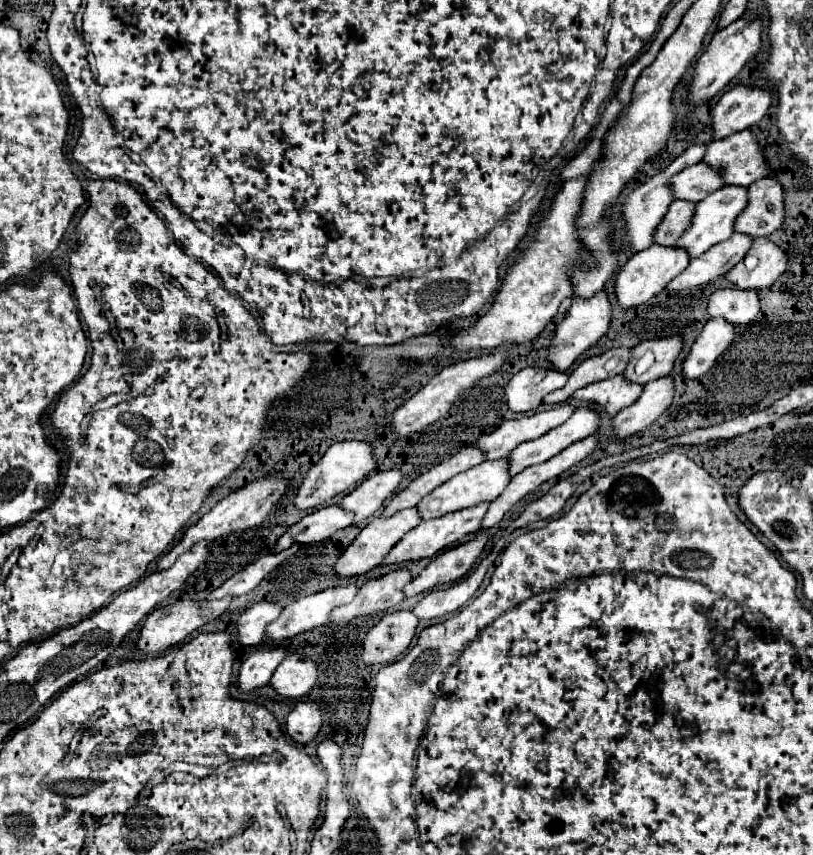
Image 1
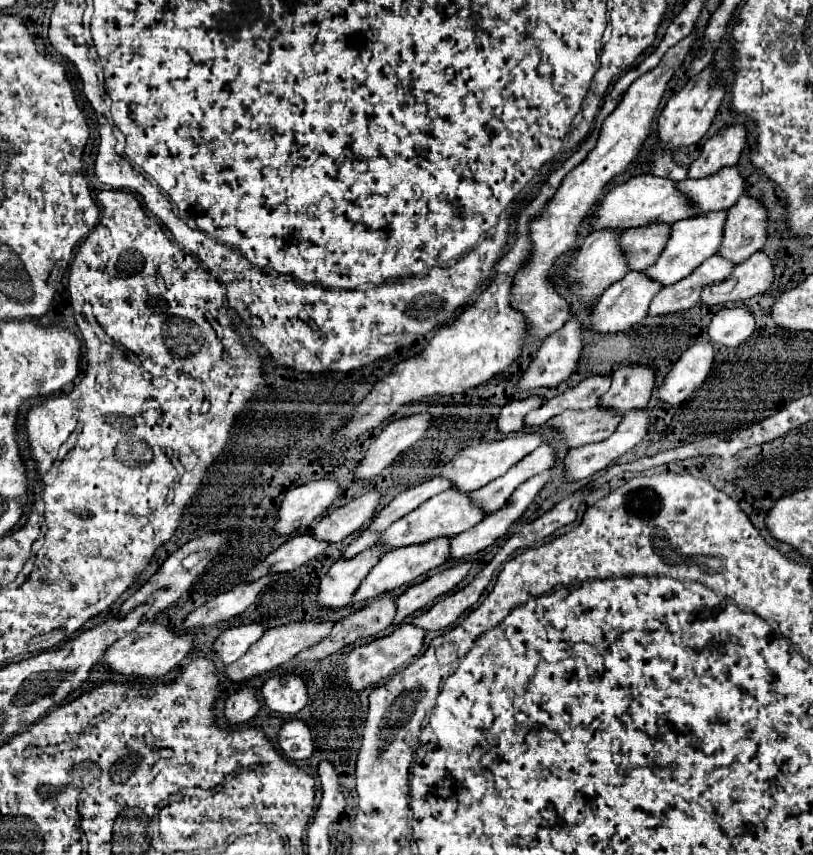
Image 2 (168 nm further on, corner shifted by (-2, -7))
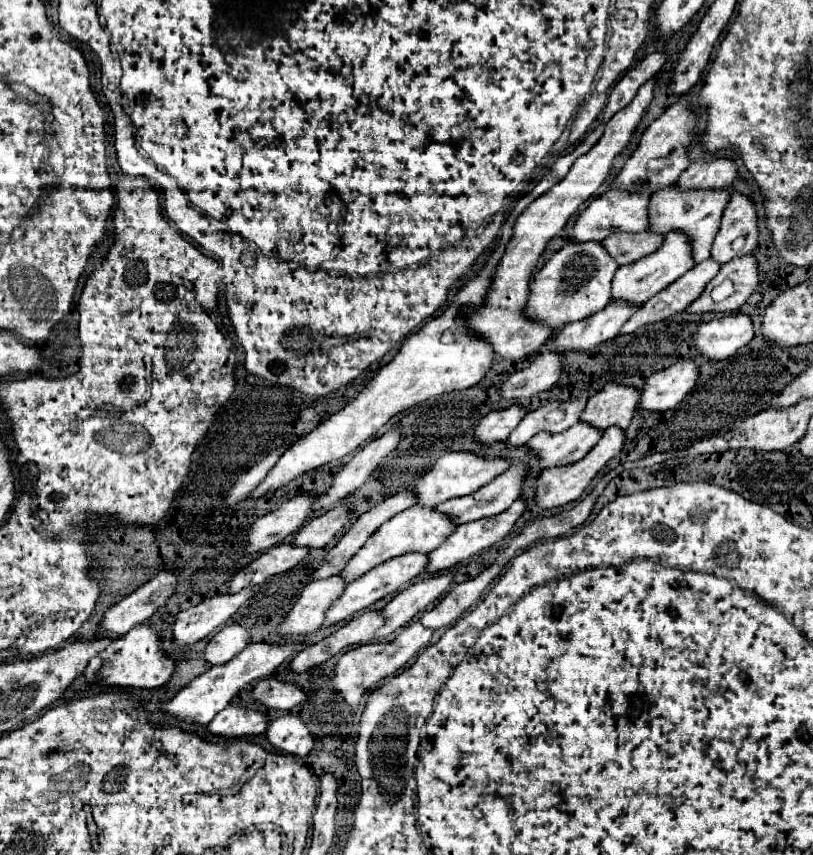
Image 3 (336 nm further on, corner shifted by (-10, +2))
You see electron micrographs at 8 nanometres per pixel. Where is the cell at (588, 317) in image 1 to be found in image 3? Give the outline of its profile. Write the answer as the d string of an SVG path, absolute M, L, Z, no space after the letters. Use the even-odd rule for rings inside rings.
M547 343L537 353L533 363L521 371L515 371L503 385L501 393L505 399L527 399L539 391L551 389L563 373L565 355L547 351Z

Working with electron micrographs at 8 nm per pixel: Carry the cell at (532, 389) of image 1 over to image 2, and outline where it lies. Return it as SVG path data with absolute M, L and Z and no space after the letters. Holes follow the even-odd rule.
M525 398L525 400L513 400L507 406L501 408L501 414L497 416L497 430L501 434L519 432L523 428L523 418L529 414L529 410L535 410L541 406L541 398Z

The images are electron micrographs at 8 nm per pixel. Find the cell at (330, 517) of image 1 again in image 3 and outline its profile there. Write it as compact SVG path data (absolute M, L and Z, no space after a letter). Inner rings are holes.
M281 543L265 551L261 557L251 561L245 569L241 569L229 583L229 593L237 593L247 585L259 585L271 575L283 573L293 569L299 561L305 559L305 555L311 549L307 547L295 547L293 543Z

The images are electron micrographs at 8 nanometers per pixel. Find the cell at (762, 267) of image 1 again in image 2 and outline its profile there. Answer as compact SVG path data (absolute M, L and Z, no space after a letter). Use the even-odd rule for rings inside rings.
M763 252L747 258L743 264L737 264L731 272L731 278L737 282L731 294L711 294L709 286L701 292L701 304L717 306L737 300L747 300L757 294L763 294L773 284L773 264Z

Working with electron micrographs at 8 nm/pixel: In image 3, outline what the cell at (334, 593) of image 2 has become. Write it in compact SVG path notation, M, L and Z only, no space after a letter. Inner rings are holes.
M333 575L331 579L311 581L293 609L287 613L283 623L279 625L281 635L307 635L317 631L323 625L331 603L345 591L347 581L341 575Z

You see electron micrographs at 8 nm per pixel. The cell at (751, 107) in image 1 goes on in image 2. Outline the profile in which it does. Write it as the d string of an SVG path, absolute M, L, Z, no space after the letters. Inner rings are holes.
M729 126L717 136L705 142L701 156L689 166L687 178L705 178L719 172L725 166L733 166L739 160L739 154L745 146L745 128Z

